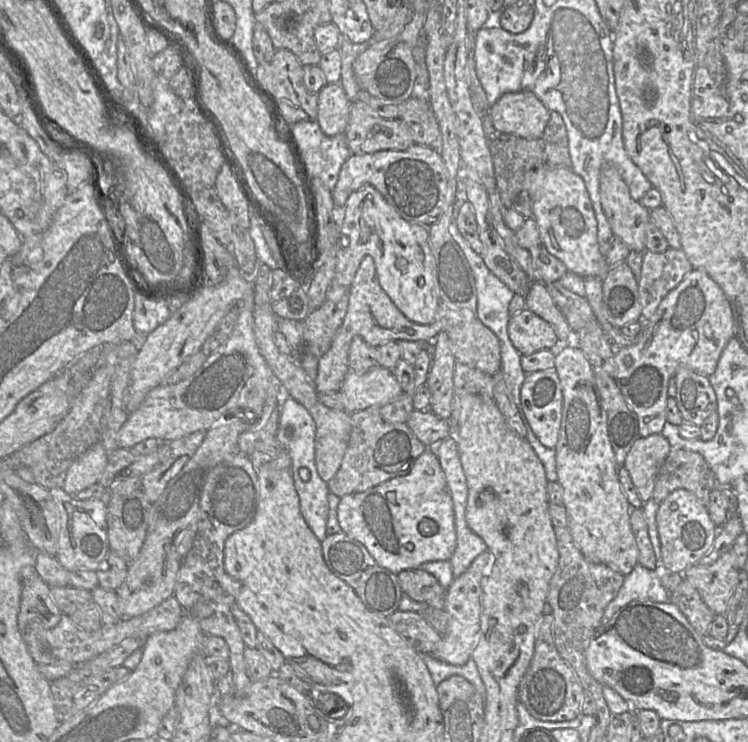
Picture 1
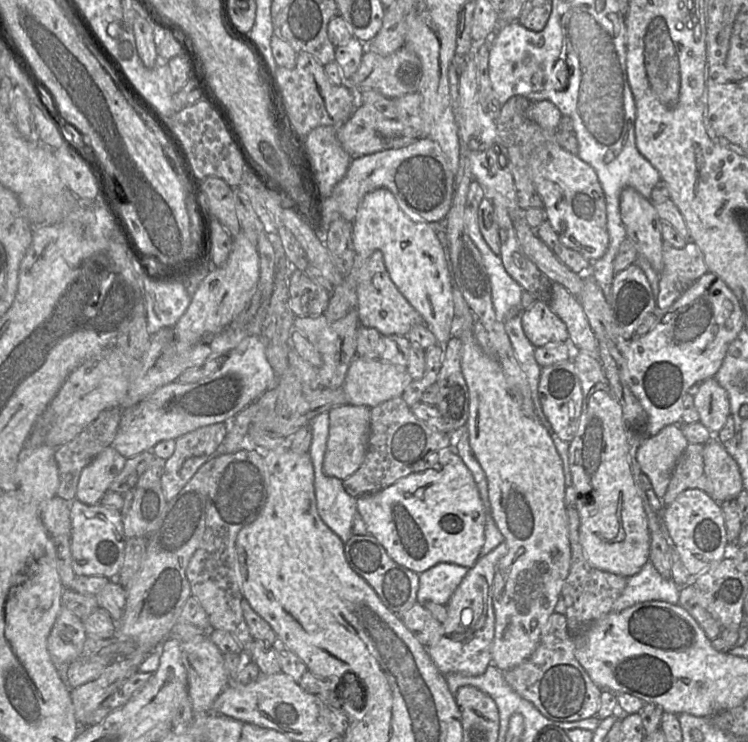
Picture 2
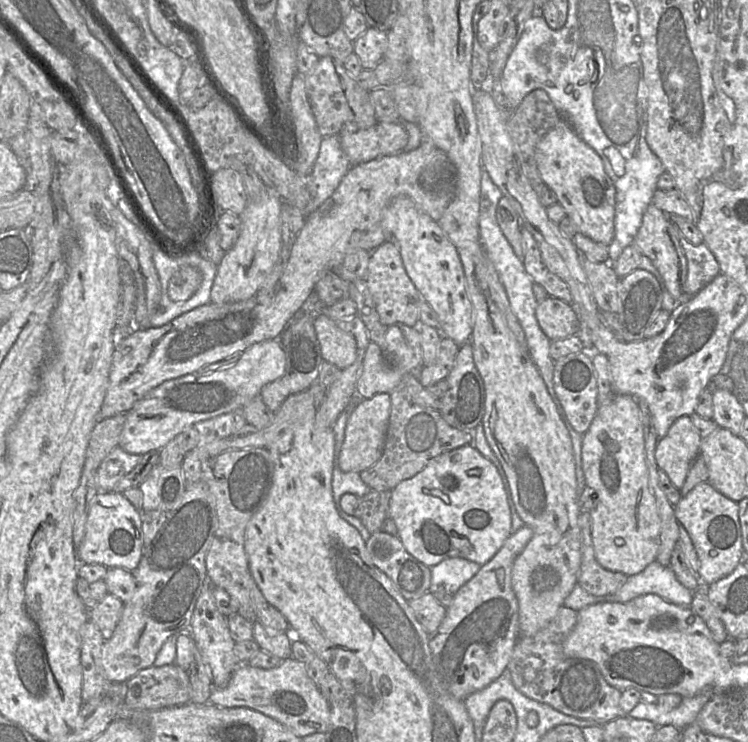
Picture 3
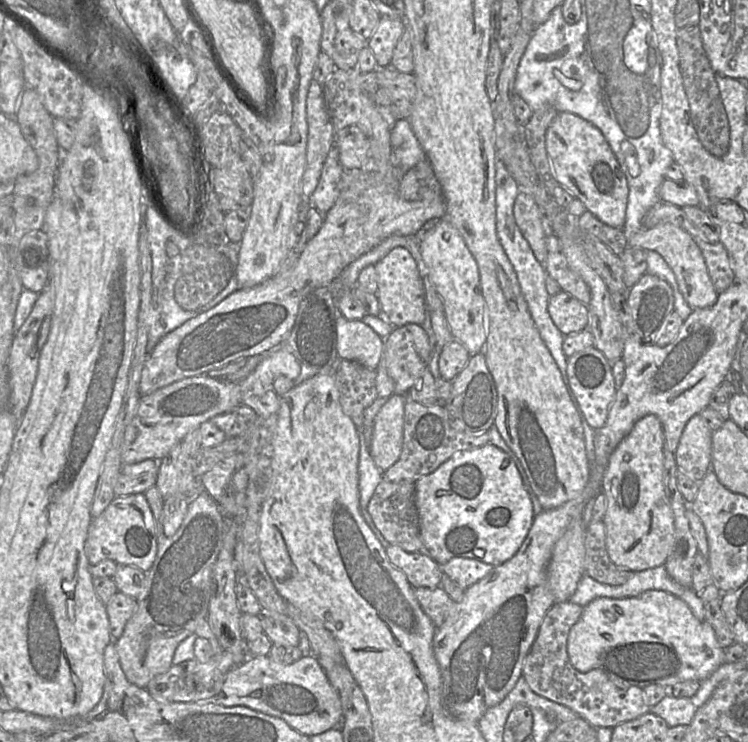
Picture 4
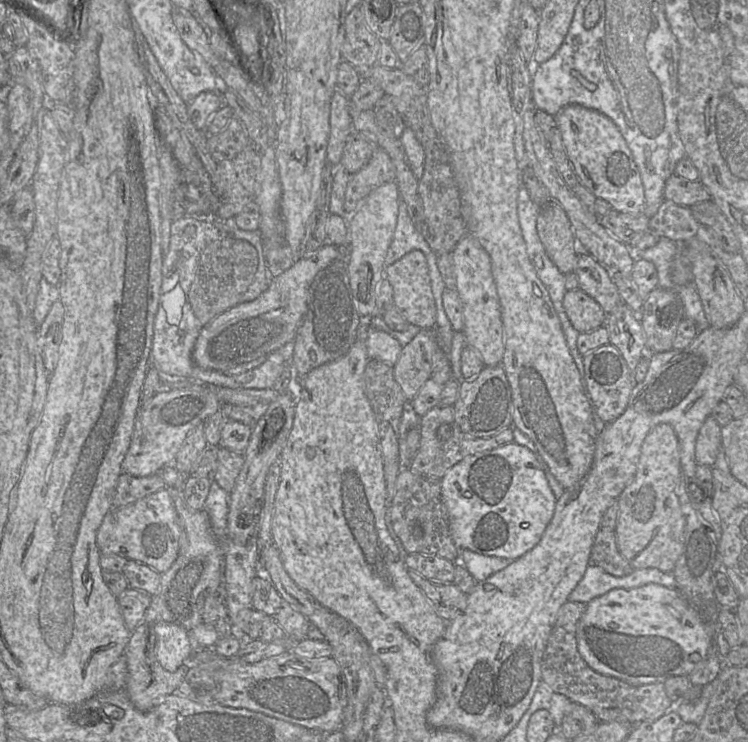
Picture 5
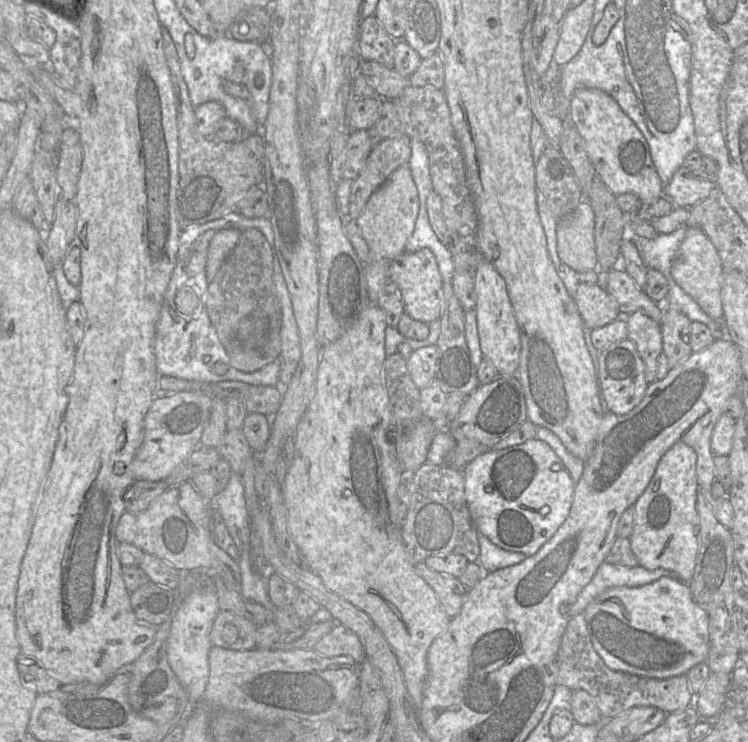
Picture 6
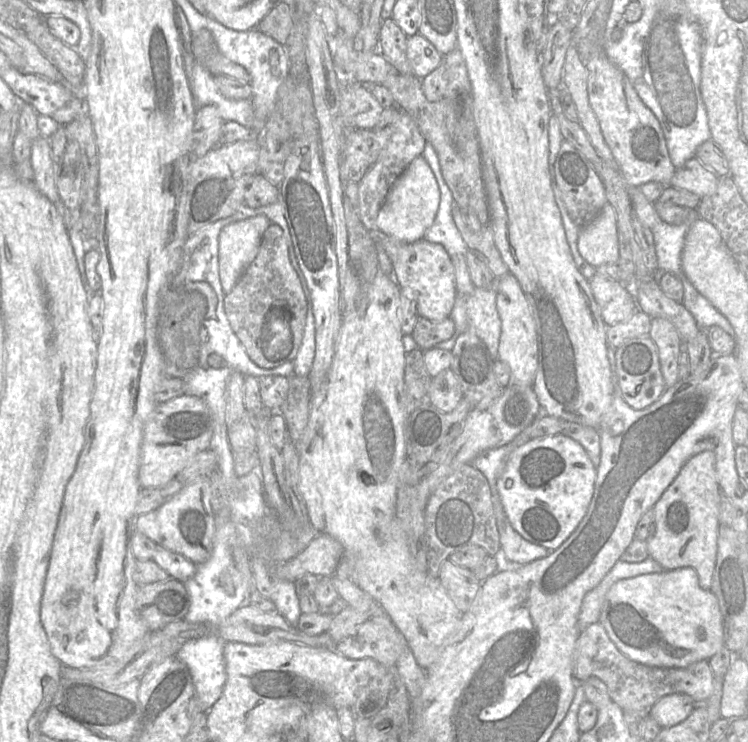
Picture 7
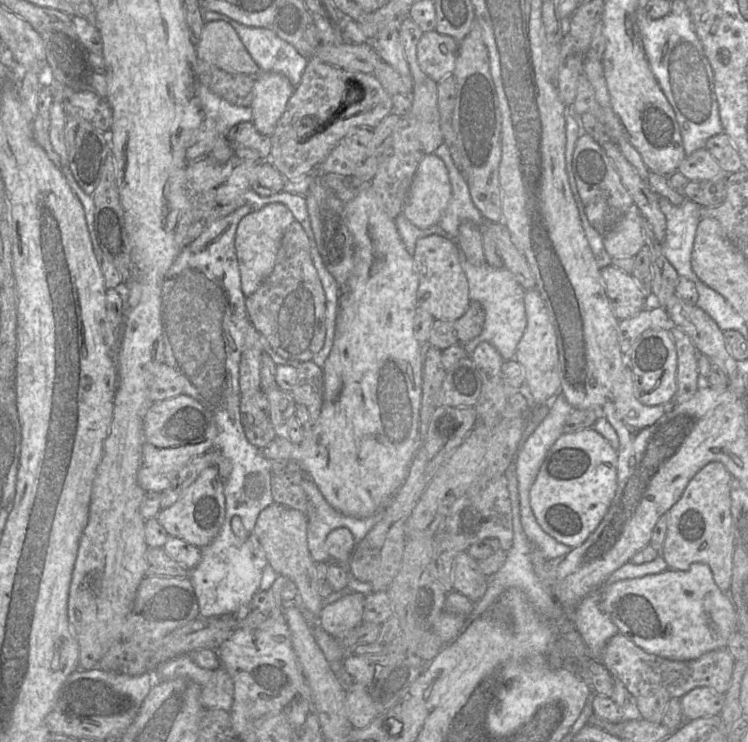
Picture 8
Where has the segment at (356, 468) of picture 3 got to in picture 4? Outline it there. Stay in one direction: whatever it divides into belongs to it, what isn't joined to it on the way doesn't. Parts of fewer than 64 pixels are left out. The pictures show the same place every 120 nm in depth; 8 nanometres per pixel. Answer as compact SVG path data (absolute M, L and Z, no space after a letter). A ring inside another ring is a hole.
M392 394L386 398L374 417L369 451L375 465L382 471L400 457L403 445L405 397Z

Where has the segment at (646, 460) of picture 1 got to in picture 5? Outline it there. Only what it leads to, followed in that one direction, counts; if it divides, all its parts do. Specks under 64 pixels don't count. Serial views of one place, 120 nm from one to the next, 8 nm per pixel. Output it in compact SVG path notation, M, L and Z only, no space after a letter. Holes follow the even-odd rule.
M708 417L699 430L695 444L695 461L699 466L712 466L722 451L722 427Z

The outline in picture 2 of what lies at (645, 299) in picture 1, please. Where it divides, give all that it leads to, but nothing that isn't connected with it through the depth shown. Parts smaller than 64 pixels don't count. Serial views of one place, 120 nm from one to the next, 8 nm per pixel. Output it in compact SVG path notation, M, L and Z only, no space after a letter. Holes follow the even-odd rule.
M689 241L682 248L663 245L663 269L659 273L659 291L656 296L656 310L671 306L696 280L708 272L703 253L695 242Z

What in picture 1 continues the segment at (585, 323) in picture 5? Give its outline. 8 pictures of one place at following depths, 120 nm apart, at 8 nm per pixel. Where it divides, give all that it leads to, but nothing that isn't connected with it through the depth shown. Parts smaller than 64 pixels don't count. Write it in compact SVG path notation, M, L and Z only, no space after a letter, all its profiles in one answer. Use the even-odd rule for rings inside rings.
M529 310L518 312L510 318L508 335L522 356L549 350L559 339L551 324Z

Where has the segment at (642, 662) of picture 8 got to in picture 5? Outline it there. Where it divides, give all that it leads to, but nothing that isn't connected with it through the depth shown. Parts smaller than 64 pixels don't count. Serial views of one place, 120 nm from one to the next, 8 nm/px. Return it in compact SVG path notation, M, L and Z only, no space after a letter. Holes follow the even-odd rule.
M567 601L557 614L541 662L542 682L571 702L589 709L598 722L620 722L635 725L656 720L675 706L666 694L662 682L640 686L630 685L618 678L600 674L591 669L579 654L576 640L577 625L586 604Z

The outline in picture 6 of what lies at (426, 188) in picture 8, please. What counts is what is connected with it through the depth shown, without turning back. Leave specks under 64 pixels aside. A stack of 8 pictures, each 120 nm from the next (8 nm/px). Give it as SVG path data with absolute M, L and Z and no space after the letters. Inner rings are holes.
M402 165L373 193L355 221L369 248L365 274L371 304L377 304L386 283L390 281L389 268L405 251L406 242L414 231L419 210L419 193L411 170L408 165Z

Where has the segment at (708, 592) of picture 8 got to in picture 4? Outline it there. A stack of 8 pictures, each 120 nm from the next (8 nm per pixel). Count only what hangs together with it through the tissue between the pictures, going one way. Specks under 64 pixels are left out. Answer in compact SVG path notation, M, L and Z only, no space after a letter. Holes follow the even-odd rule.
M647 590L635 597L600 597L591 601L572 627L567 643L568 657L574 668L580 672L601 669L621 688L649 685L672 688L687 680L702 682L725 661L723 650L708 622L697 619L683 600L662 590Z

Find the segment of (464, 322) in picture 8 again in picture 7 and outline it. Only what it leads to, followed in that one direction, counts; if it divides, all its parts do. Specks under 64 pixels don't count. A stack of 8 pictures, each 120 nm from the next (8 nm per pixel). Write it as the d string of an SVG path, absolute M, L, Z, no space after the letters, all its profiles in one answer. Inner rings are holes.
M419 317L411 333L412 338L422 350L436 348L440 342L458 335L459 331L456 330L455 323L449 318L435 322Z

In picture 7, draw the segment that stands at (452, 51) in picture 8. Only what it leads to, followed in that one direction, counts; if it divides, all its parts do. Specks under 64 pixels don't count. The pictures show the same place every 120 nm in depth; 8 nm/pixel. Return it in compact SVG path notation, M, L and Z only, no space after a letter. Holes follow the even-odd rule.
M420 34L408 37L406 56L411 65L412 75L419 79L434 71L444 58L444 55Z

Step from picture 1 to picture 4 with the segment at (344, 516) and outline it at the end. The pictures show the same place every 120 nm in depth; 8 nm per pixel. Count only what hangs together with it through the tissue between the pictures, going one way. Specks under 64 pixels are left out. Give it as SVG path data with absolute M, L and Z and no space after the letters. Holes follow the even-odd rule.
M492 444L456 452L434 472L415 481L415 505L424 553L439 565L454 557L500 565L518 552L536 517L531 495L516 460Z

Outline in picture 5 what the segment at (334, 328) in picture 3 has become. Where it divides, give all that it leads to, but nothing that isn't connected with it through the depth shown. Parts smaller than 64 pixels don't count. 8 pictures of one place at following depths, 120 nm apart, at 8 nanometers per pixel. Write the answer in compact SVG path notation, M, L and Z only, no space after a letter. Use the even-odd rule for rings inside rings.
M366 324L360 336L364 339L370 359L380 360L393 366L402 351L402 345L390 334Z

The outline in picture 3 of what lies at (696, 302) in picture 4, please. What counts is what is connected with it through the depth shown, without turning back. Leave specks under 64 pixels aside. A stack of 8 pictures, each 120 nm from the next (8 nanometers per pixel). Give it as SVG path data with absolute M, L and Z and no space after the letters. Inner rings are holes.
M651 203L643 215L641 226L632 244L637 247L642 255L652 261L663 279L665 289L681 304L689 300L693 295L685 295L682 291L687 270L686 258L683 249L677 247L672 240L669 233L670 223L671 218L654 203Z

